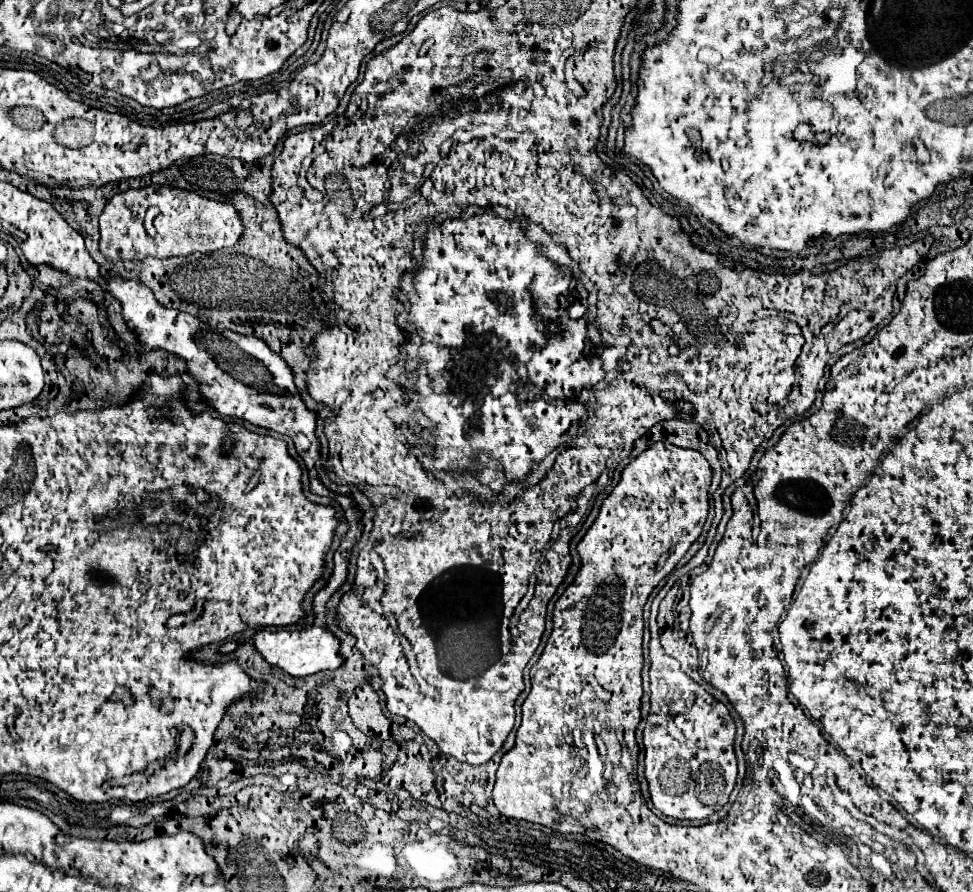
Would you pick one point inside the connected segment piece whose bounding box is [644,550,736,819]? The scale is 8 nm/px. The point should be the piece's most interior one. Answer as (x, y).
(690, 766)

